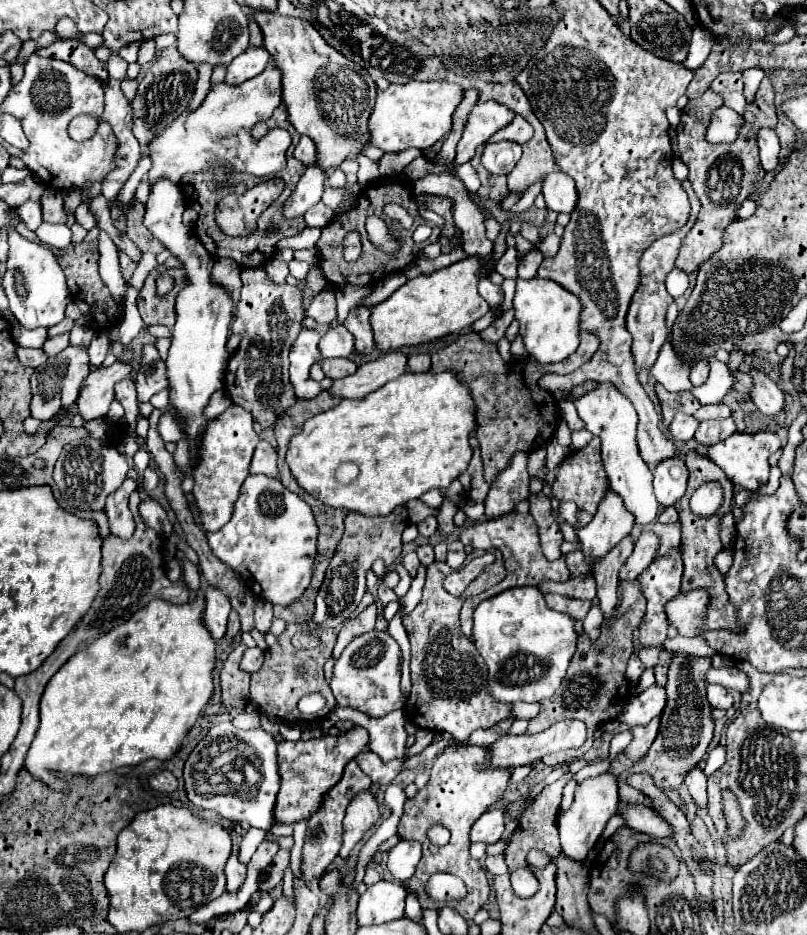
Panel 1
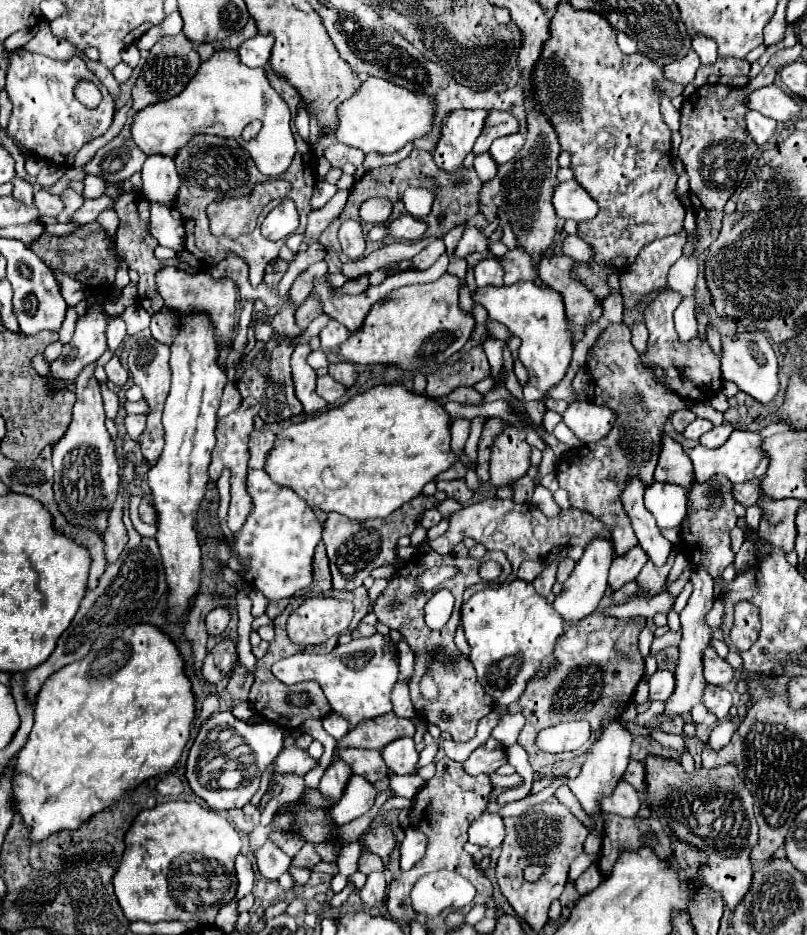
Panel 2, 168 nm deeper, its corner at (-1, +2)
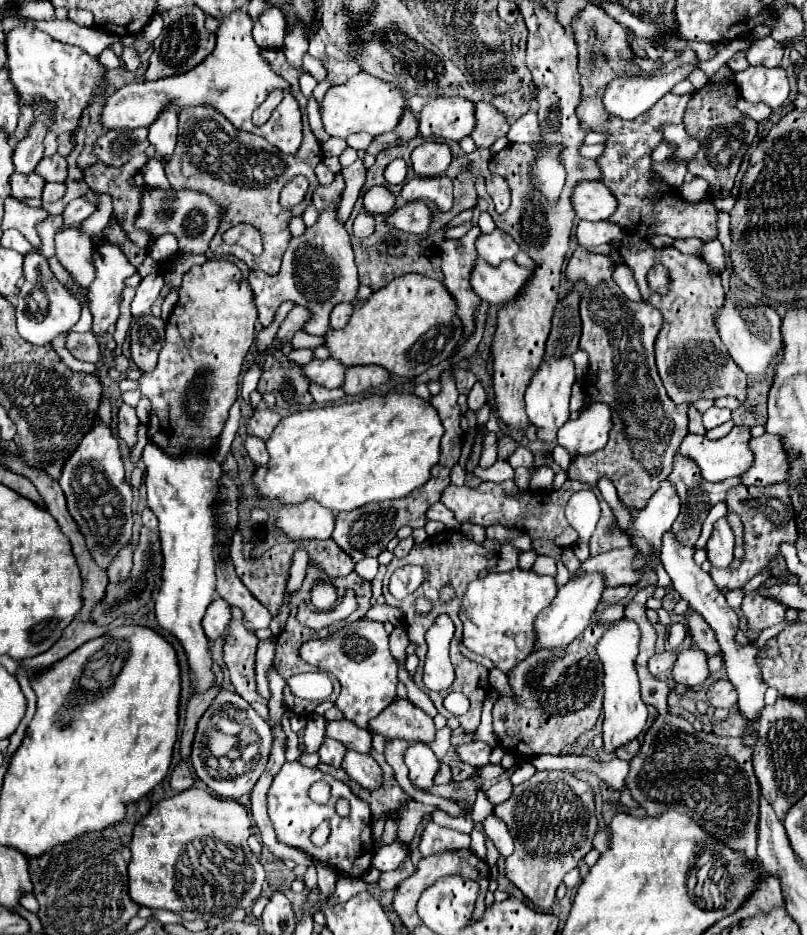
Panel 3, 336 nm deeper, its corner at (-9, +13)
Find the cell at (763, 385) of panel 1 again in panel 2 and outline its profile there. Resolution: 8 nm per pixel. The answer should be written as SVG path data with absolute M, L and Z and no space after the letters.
M745 331L737 339L723 339L723 357L721 357L721 371L723 377L737 383L741 391L757 399L761 405L769 405L775 395L779 393L779 379L777 379L777 357L769 343L769 339L759 331Z

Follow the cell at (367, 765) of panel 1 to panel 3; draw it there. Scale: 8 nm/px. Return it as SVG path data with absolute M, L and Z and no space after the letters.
M333 720L325 724L325 736L339 740L345 744L345 748L355 752L369 752L371 750L371 734L355 724L351 720Z

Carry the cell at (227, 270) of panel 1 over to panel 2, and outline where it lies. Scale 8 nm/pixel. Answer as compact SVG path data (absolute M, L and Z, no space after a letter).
M163 267L157 275L155 275L155 283L157 283L157 291L163 297L165 305L179 311L179 313L187 313L187 311L207 311L213 317L215 323L215 337L219 347L229 343L233 337L233 327L237 321L237 287L231 279L213 279L209 273L199 271L197 275L191 275L179 267Z

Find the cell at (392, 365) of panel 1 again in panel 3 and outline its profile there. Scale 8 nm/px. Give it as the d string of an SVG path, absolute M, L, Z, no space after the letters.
M313 358L311 362L303 364L301 368L303 368L303 376L313 380L319 386L325 386L325 388L339 388L339 386L343 386L345 368L343 368L343 364L339 364L333 358L327 358L327 360Z

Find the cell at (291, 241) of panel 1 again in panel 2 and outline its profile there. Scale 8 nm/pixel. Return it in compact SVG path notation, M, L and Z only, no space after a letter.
M337 191L323 209L309 213L305 230L307 237L317 241L321 231L326 229L332 221L335 221L341 215L341 211L345 209L345 203L347 203L347 193L349 191Z

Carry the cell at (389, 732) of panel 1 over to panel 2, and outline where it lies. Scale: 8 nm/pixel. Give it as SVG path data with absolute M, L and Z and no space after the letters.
M411 737L395 739L391 745L383 747L381 755L387 767L397 775L411 775L419 759L419 753L415 751L415 741Z

